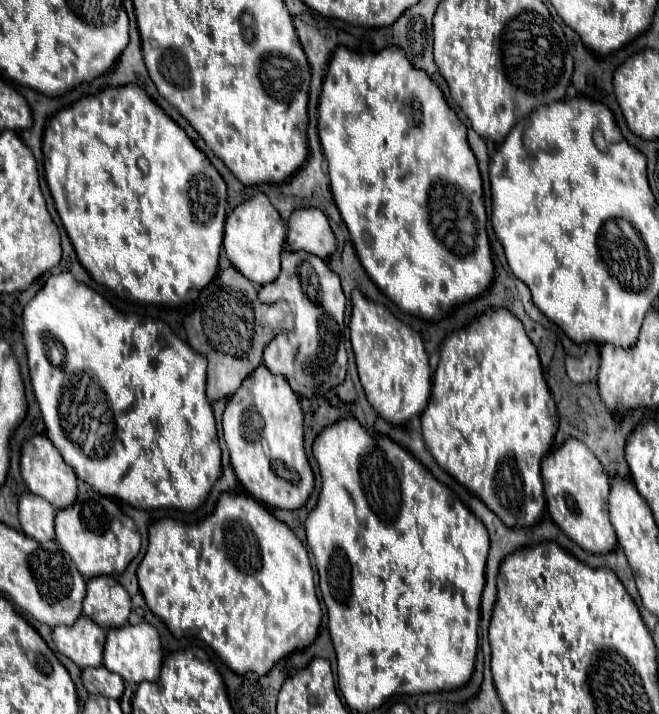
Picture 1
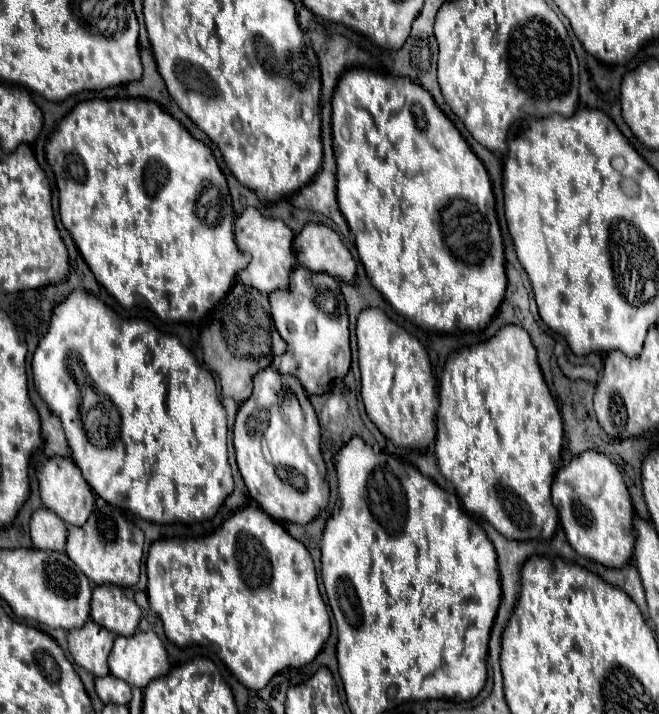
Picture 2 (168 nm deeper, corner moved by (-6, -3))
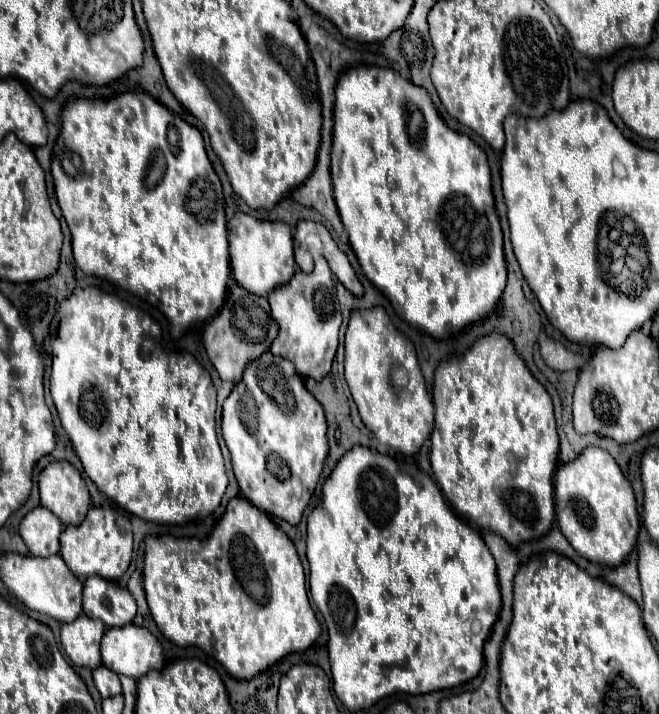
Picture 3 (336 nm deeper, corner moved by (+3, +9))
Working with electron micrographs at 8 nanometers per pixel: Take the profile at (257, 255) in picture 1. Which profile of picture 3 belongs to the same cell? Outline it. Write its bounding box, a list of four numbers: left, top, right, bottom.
[228,212,296,296]

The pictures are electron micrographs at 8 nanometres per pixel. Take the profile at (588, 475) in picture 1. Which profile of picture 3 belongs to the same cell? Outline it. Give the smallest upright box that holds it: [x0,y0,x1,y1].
[554,446,640,568]

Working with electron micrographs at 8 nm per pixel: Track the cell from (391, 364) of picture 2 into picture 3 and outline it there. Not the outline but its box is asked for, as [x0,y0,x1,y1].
[346,307,434,456]

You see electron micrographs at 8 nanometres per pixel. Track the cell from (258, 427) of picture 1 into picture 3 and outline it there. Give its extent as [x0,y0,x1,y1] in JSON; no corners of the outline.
[222,352,328,524]

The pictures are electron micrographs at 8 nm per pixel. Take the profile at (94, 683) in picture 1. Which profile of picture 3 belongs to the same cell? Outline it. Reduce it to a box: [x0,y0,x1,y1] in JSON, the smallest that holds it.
[92,666,122,698]

